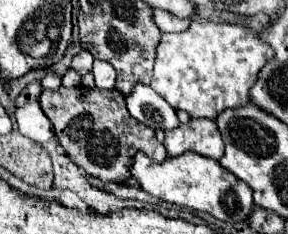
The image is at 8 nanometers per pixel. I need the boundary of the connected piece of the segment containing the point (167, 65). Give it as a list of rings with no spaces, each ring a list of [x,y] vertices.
[[[192,21],[182,33],[162,33],[150,87],[154,87],[176,111],[186,111],[190,117],[216,119],[224,109],[250,103],[248,91],[262,65],[272,57],[272,47],[262,43],[250,29],[234,23]]]

